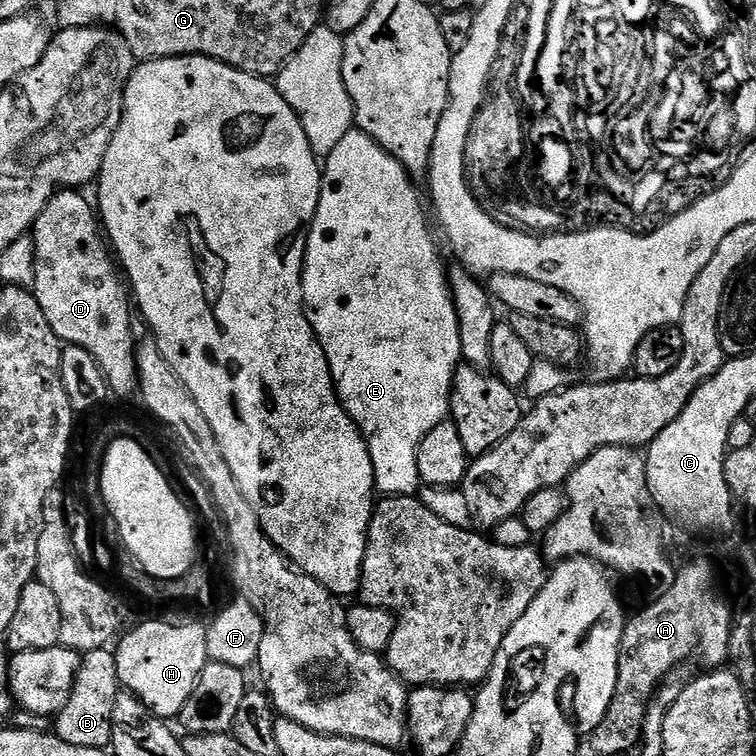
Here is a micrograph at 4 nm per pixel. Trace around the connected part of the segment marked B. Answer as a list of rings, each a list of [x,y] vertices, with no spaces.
[[[108,648],[83,653],[82,663],[66,706],[54,717],[54,734],[70,746],[107,749],[112,743],[112,715],[116,696],[122,691],[115,655]]]

